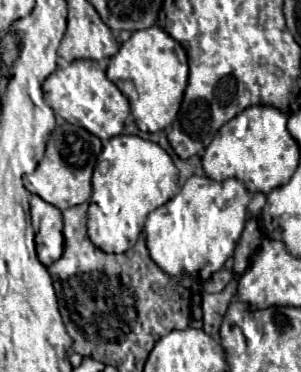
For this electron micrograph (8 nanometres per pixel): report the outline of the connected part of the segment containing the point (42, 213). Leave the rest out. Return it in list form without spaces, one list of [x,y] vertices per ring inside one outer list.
[[[37,195],[30,197],[29,205],[32,227],[36,231],[36,253],[40,263],[48,267],[52,261],[60,259],[60,253],[64,249],[60,209]]]

